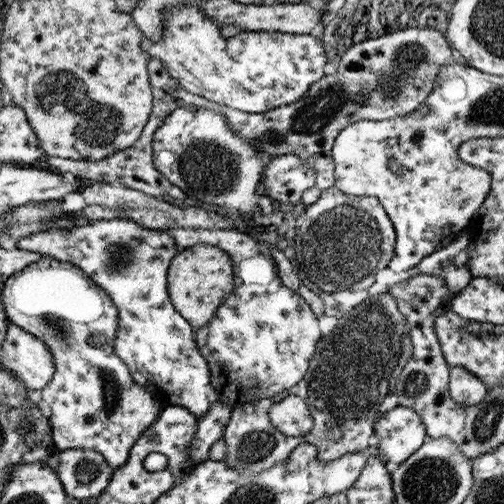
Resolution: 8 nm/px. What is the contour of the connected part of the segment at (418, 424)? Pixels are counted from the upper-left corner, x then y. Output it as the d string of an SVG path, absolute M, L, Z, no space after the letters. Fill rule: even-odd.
M396 406L384 415L378 413L375 433L380 436L376 453L396 464L404 462L428 440L422 419L414 410L402 406Z

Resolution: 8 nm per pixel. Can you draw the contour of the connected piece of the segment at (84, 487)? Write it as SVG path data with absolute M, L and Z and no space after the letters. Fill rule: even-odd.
M68 449L60 452L57 470L65 493L70 498L100 496L111 481L113 471L103 454L92 449Z

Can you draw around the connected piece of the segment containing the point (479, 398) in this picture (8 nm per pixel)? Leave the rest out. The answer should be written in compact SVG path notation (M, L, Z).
M463 366L450 367L449 392L454 403L464 407L480 405L488 391L485 383Z

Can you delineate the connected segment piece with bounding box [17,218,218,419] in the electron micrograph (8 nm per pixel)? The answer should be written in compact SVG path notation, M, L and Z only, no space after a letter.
M130 219L92 220L84 224L52 228L21 238L17 248L49 255L76 266L99 288L102 288L119 312L114 339L115 353L126 363L133 379L141 384L164 407L184 406L197 419L204 418L218 401L218 392L211 385L210 367L194 341L194 328L174 309L168 293L167 275L172 259L177 255L174 239L163 229L154 230Z

